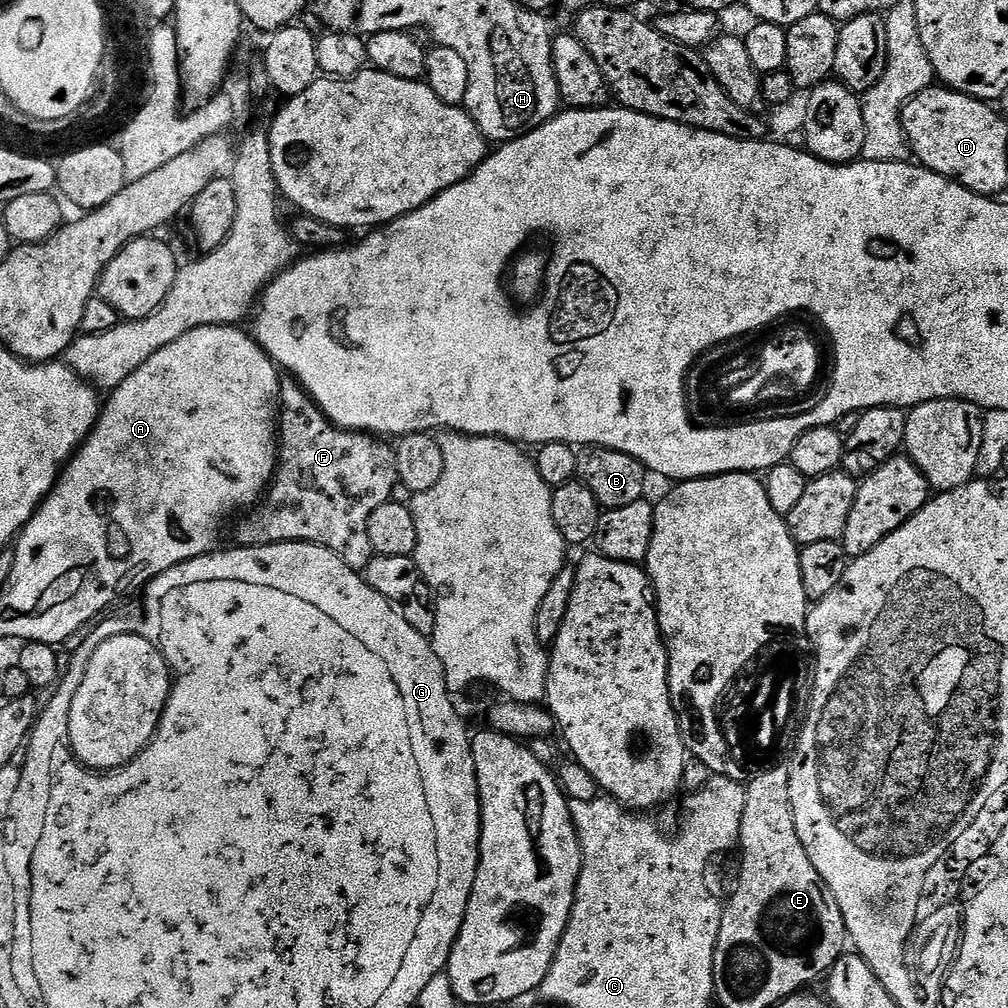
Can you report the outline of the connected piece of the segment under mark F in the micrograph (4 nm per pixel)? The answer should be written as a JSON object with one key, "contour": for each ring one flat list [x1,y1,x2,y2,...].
{"contour":[[291,378,281,379,276,474,266,495,237,526,235,543,255,546,301,540,307,544,321,544,323,548,329,548,342,557,351,568,362,570,373,557,368,519,374,510,378,510,378,506,389,503,391,490,397,480,396,449,387,439,339,428,328,421,324,411,308,397,308,392,301,384]]}

